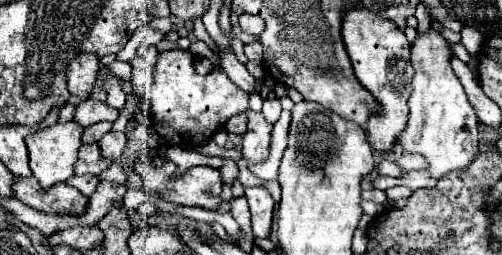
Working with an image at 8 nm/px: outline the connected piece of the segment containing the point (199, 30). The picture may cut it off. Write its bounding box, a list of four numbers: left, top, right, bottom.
[192,17,216,53]

